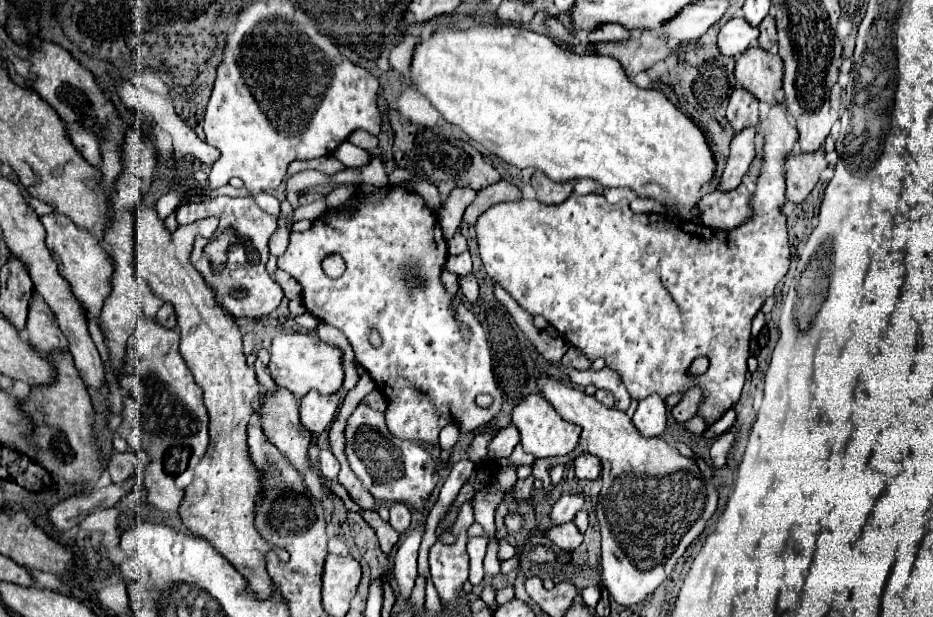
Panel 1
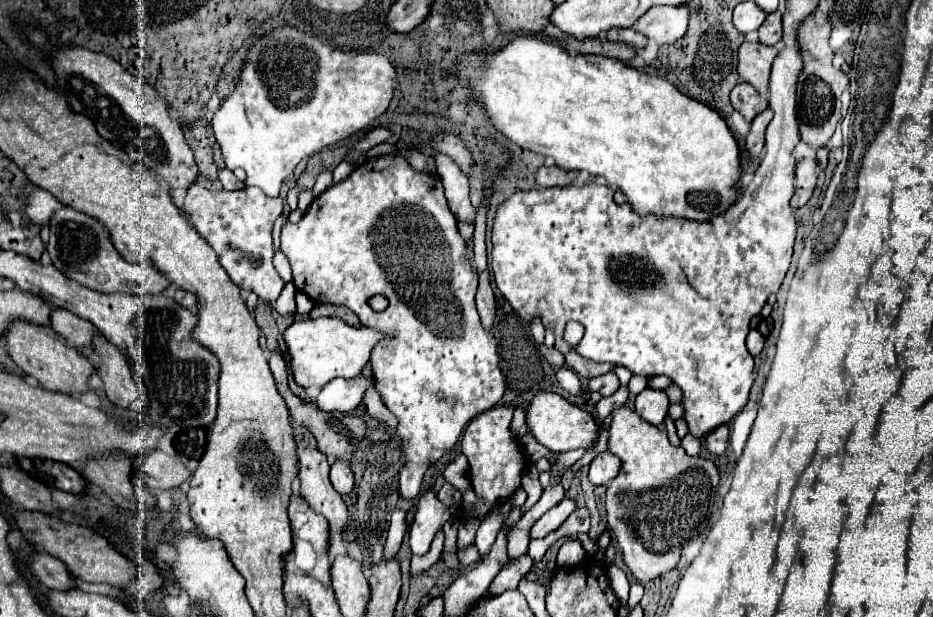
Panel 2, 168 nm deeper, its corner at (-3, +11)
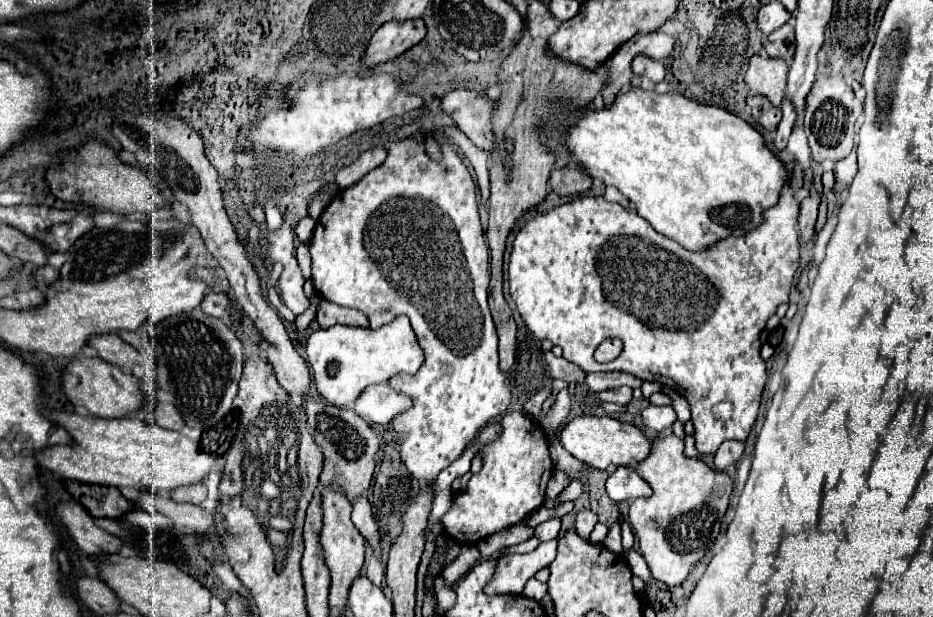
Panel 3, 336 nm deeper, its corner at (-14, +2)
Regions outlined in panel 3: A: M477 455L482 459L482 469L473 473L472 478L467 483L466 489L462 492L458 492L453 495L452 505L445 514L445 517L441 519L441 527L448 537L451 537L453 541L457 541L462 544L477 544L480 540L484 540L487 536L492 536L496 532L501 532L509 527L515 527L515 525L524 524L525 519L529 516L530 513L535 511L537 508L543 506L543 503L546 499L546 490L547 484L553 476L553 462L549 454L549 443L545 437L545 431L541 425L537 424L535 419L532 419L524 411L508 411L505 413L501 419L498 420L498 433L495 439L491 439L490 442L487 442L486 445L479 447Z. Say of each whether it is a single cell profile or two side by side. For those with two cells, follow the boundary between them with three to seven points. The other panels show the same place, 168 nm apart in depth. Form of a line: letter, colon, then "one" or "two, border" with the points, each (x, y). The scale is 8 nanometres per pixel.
A: one

